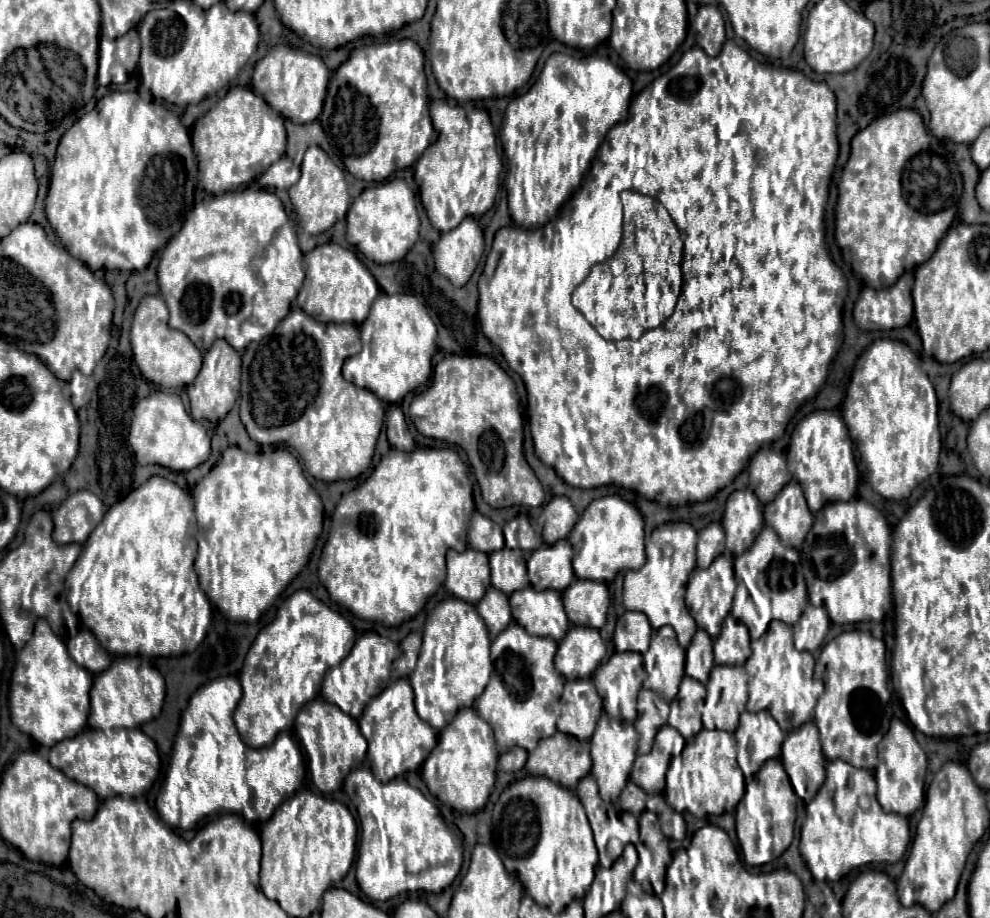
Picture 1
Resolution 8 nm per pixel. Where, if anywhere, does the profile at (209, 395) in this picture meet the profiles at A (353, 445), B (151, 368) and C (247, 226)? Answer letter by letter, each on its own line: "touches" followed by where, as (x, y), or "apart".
A: touches (241, 370)
B: touches (197, 374)
C: touches (226, 342)

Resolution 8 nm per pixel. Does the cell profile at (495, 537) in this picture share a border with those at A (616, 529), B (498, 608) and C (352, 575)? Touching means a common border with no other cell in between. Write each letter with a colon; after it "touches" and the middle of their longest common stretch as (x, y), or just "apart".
A: apart
B: apart
C: touches (468, 527)

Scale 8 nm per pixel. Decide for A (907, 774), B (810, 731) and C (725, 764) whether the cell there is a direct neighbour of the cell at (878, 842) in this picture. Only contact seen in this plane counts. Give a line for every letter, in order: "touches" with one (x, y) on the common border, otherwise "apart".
A: touches (880, 803)
B: touches (822, 783)
C: apart

